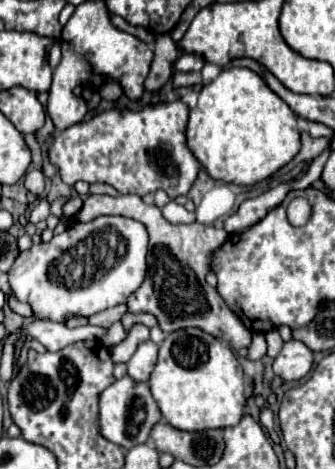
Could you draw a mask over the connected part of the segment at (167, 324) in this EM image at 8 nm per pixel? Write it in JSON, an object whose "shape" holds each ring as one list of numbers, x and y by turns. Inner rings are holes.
{"shape":[[88,194,84,198,82,210,76,214,76,220,90,222,92,218,102,216,102,214,120,214,120,216,140,220,150,234,150,246,148,246,148,256,146,256,146,262,148,262,146,280,136,292,130,294,130,298,126,302,128,312,132,312,132,314,148,312,148,314,156,316,162,332,174,332,174,330,196,326,200,330,220,338,234,350,250,346,250,342,252,342,250,330,240,322,240,318,236,318,236,314,232,314,232,310,228,310,228,306,224,306,220,294,212,286,208,286,204,280,204,276,210,272,212,250,220,248,224,244,224,240,228,238,224,228,206,226,206,224,198,224,198,222,170,224,162,216,158,206,144,204,142,198,134,196,134,194,116,196,116,198]]}

